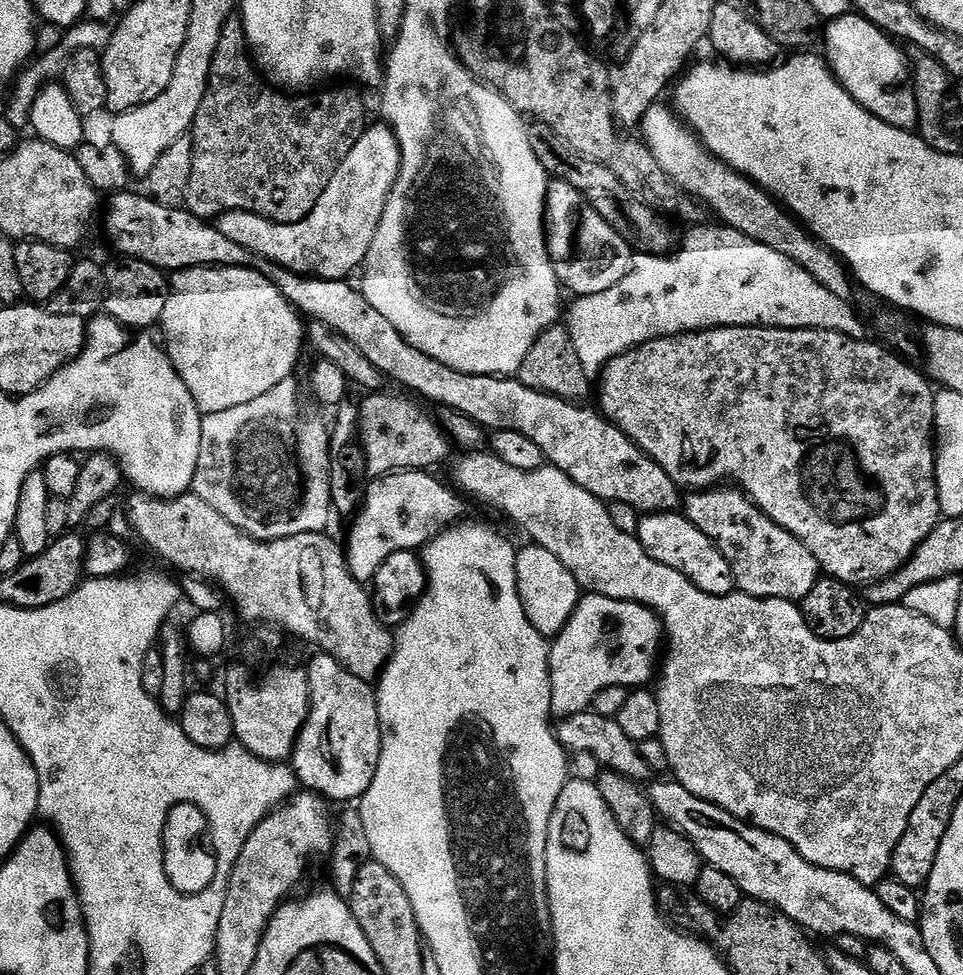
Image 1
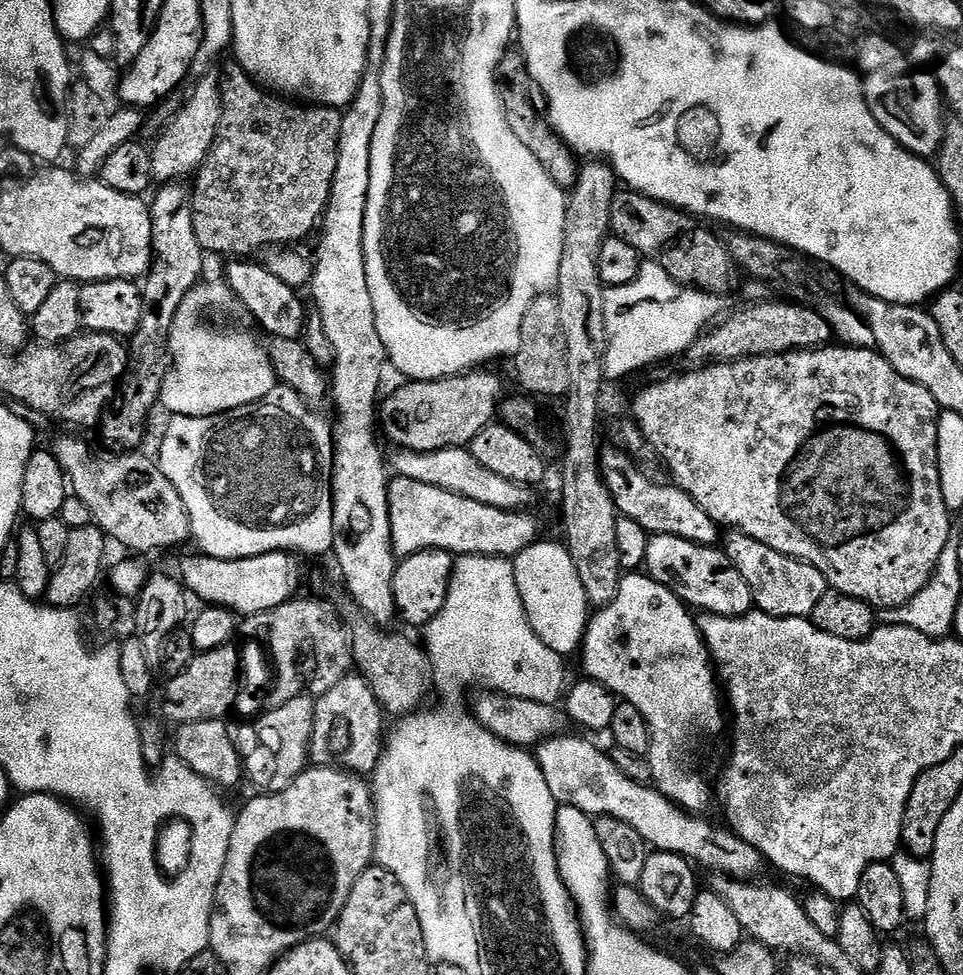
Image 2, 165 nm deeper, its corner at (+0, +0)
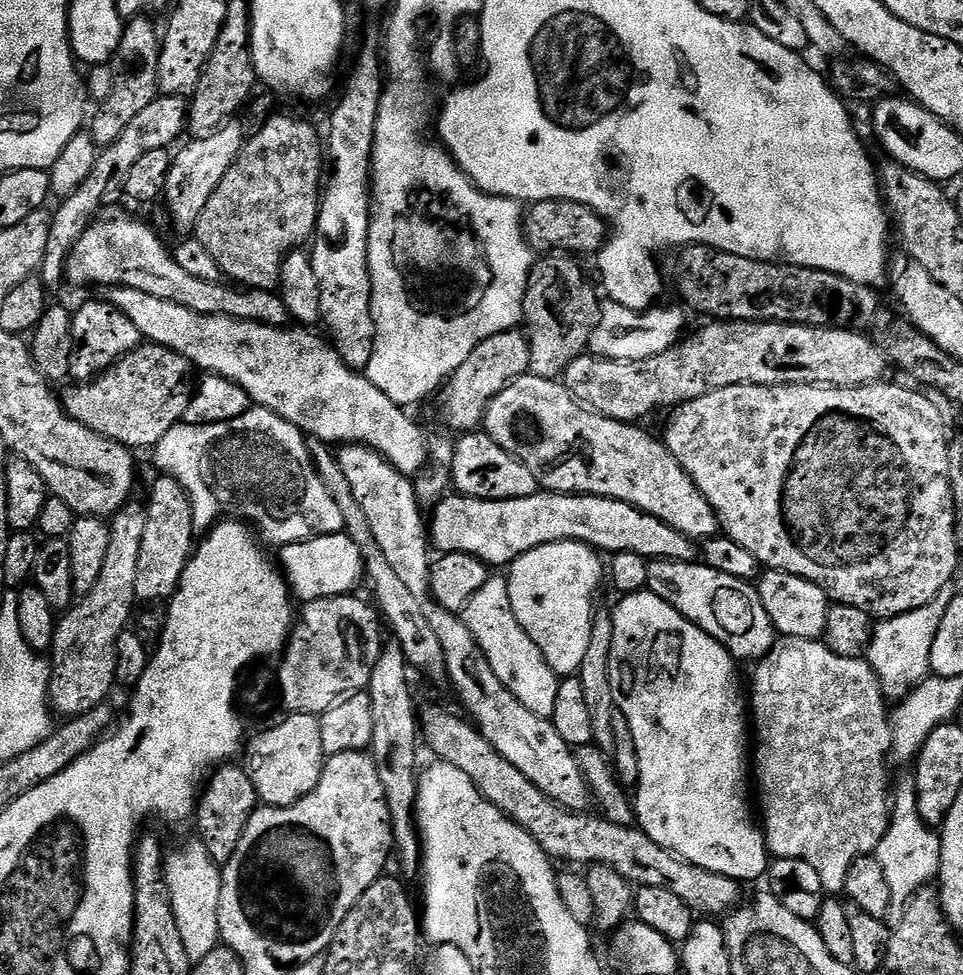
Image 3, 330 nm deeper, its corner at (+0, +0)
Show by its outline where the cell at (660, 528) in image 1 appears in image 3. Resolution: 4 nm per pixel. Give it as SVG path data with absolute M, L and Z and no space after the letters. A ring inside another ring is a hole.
M653 560L648 566L647 591L661 596L682 618L714 638L737 661L758 662L778 639L776 627L762 606L759 591L749 581L730 578L703 562Z

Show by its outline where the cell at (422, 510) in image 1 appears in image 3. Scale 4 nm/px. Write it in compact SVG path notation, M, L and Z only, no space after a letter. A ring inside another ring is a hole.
M541 490L526 498L483 500L473 496L449 494L444 499L439 500L431 512L430 540L437 549L440 547L441 553L461 552L462 554L470 554L489 566L495 566L495 564L510 566L519 556L538 546L546 546L563 540L578 540L581 544L591 544L601 553L630 552L638 554L645 556L649 562L653 560L687 560L692 562L698 556L697 541L691 540L689 536L678 530L674 530L674 526L666 526L666 522L662 522L626 502L605 496L564 496L560 492Z

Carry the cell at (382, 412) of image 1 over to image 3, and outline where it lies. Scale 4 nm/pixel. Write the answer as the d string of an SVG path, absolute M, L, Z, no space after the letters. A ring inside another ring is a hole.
M511 328L502 334L486 338L439 389L440 416L444 419L445 426L453 428L448 430L456 434L477 431L484 423L490 402L494 402L494 398L502 394L506 386L510 386L520 376L529 375L529 372L530 342L523 331Z

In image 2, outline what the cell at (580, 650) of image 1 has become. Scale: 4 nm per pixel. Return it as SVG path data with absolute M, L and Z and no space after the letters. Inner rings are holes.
M625 575L620 581L617 597L609 605L599 609L588 621L582 645L583 675L606 686L623 703L638 706L652 735L646 759L656 791L690 813L704 814L707 813L708 803L714 800L714 788L704 781L703 774L699 772L696 751L703 740L718 735L723 728L725 731L726 712L722 707L722 692L718 687L718 676L708 655L708 648L704 644L697 621L694 616L692 620L691 615L693 613L669 588L662 586L651 576Z

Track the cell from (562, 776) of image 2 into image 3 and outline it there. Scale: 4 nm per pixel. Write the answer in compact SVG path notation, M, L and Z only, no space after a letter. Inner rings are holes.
M343 445L339 449L338 457L342 470L354 491L354 497L364 509L366 519L370 521L370 530L374 530L374 542L378 542L382 554L386 554L390 567L396 571L398 579L414 593L414 599L417 600L422 615L433 627L434 634L437 635L438 642L442 645L448 677L451 684L456 686L456 692L460 695L461 702L464 703L465 710L463 711L470 717L471 723L480 729L486 742L490 742L490 746L494 746L494 750L498 750L498 754L502 754L506 762L510 762L510 766L522 770L522 774L526 774L526 778L530 778L530 782L534 782L534 786L538 786L542 794L546 794L563 808L571 808L574 812L584 812L587 809L588 796L590 800L590 785L588 777L578 766L572 745L565 742L562 734L558 734L551 719L544 717L543 720L540 717L543 715L539 711L522 706L522 702L518 702L518 698L502 682L502 678L494 674L482 646L478 646L468 623L457 613L446 610L446 606L442 606L433 598L430 574L434 555L432 556L433 549L430 547L430 528L426 523L425 513L424 516L420 513L423 511L422 506L417 502L415 483L409 477L402 475L384 456L364 445Z

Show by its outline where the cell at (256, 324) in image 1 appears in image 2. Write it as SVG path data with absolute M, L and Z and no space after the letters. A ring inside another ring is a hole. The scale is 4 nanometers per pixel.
M223 279L213 284L201 282L186 294L174 326L170 330L170 356L172 366L160 391L160 404L171 415L190 415L194 418L218 415L238 406L250 406L277 386L276 368L267 347L252 336L239 336L236 332L215 332L200 324L200 315L211 308L224 308L233 303L231 288Z

